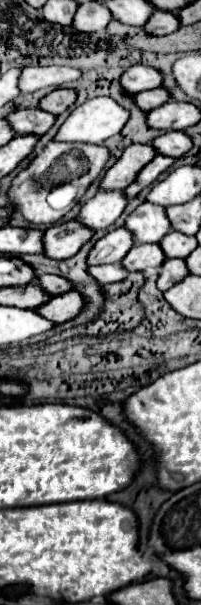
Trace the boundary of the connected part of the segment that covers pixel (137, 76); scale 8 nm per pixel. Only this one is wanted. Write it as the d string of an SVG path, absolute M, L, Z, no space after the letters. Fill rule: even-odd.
M132 66L122 76L122 86L130 94L138 94L144 90L152 90L162 86L162 72L152 66Z

